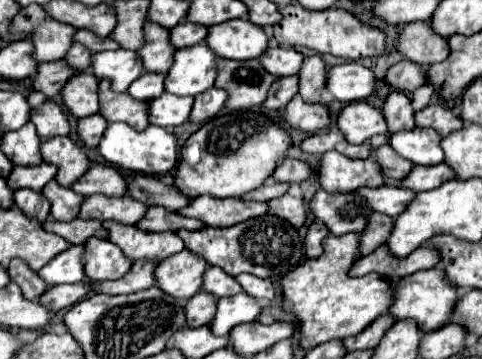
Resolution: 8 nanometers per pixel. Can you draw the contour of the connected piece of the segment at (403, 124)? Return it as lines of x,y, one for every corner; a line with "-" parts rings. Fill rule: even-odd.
392,92
384,106
382,106
382,112
386,116
386,122
390,126
390,132
398,132
398,130
412,130
416,128
416,122
414,122
414,110
412,110
412,104
408,100
408,96
404,92

